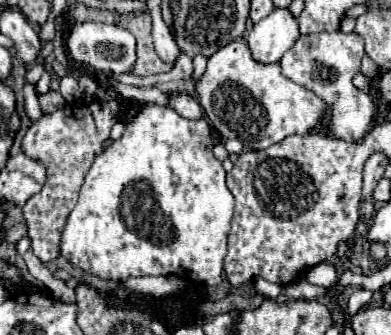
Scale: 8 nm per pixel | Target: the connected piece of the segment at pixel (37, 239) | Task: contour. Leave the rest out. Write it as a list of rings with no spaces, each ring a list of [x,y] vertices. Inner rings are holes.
[[[110,87],[104,99],[96,99],[90,105],[68,103],[64,109],[42,115],[28,129],[22,141],[22,151],[32,159],[42,161],[48,169],[48,181],[44,183],[42,191],[32,195],[22,207],[24,219],[28,223],[28,237],[32,239],[32,249],[40,261],[52,261],[60,255],[60,235],[64,223],[78,201],[84,175],[88,173],[96,155],[102,151],[102,143],[110,137],[110,129],[120,113],[118,99],[120,95],[114,87]]]

